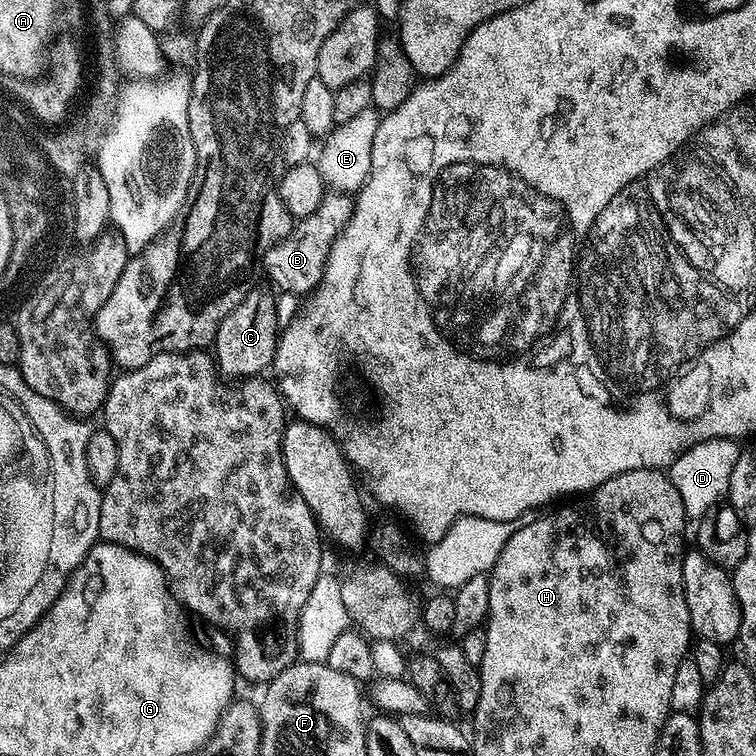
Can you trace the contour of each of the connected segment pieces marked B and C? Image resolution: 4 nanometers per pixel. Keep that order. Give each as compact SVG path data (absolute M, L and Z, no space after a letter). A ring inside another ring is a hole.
M329 191L318 210L314 210L314 214L299 217L293 223L292 229L277 244L270 246L270 250L266 250L262 257L262 268L264 264L269 278L282 291L304 298L316 289L321 277L324 276L330 246L334 244L346 222L350 222L353 203L353 197L349 193Z
M260 286L253 287L240 305L220 323L214 341L214 359L228 378L260 376L263 368L271 369L276 359L276 300Z

